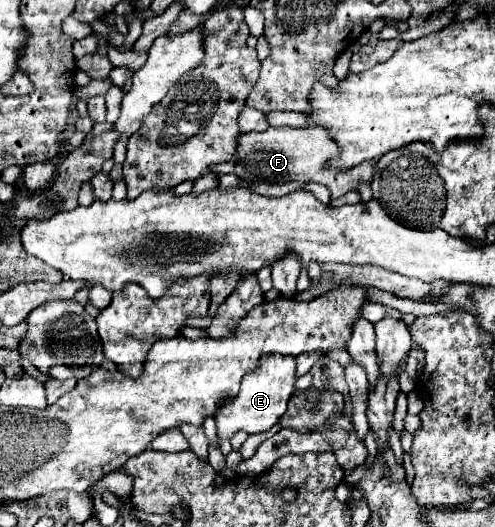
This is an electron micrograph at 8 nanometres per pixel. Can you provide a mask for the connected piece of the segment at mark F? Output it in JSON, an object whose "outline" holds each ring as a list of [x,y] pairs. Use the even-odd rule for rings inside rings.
{"outline":[[[269,127],[263,133],[243,133],[239,137],[237,153],[231,161],[213,165],[213,173],[233,173],[239,179],[253,183],[321,183],[329,189],[331,197],[343,197],[349,191],[355,191],[359,183],[373,181],[373,169],[377,169],[377,157],[373,161],[365,161],[351,169],[337,169],[329,163],[339,157],[339,145],[329,137],[329,129],[325,127]]]}

